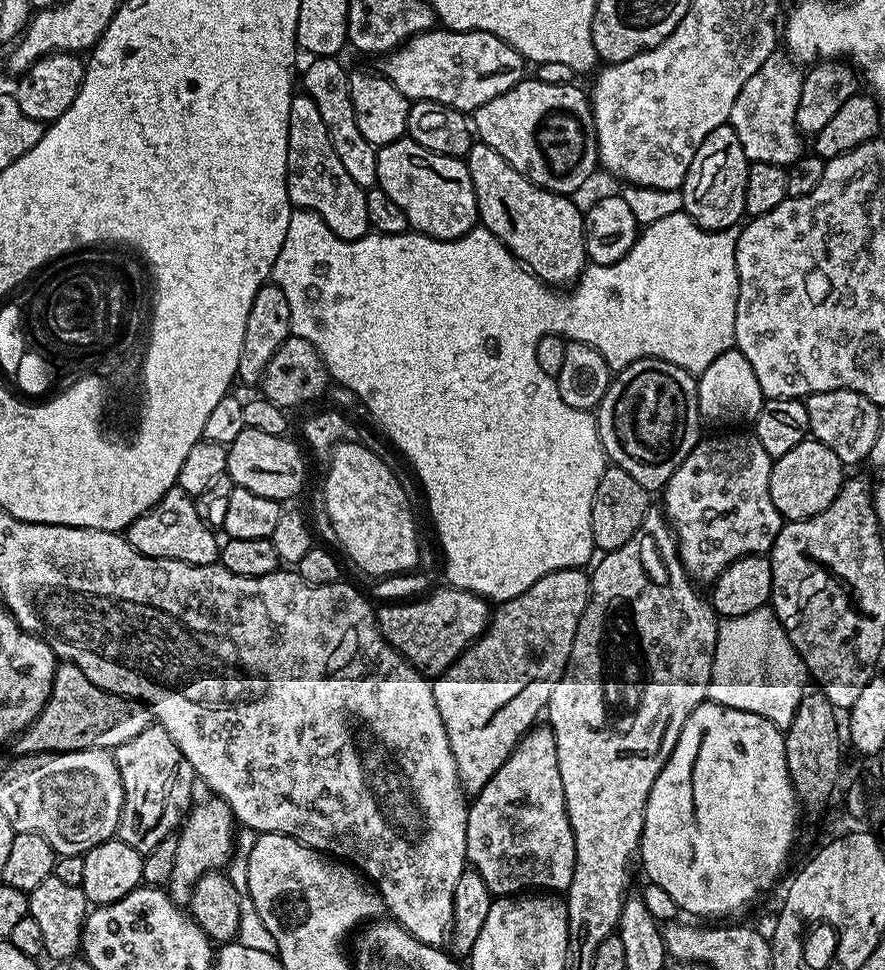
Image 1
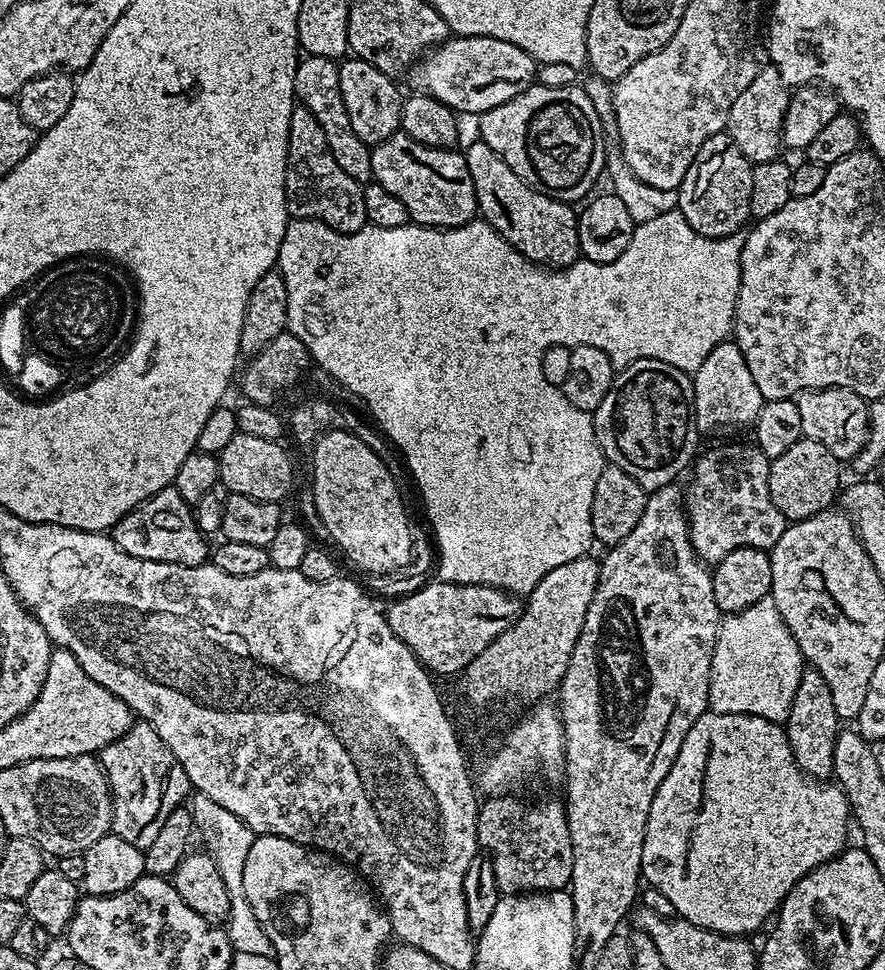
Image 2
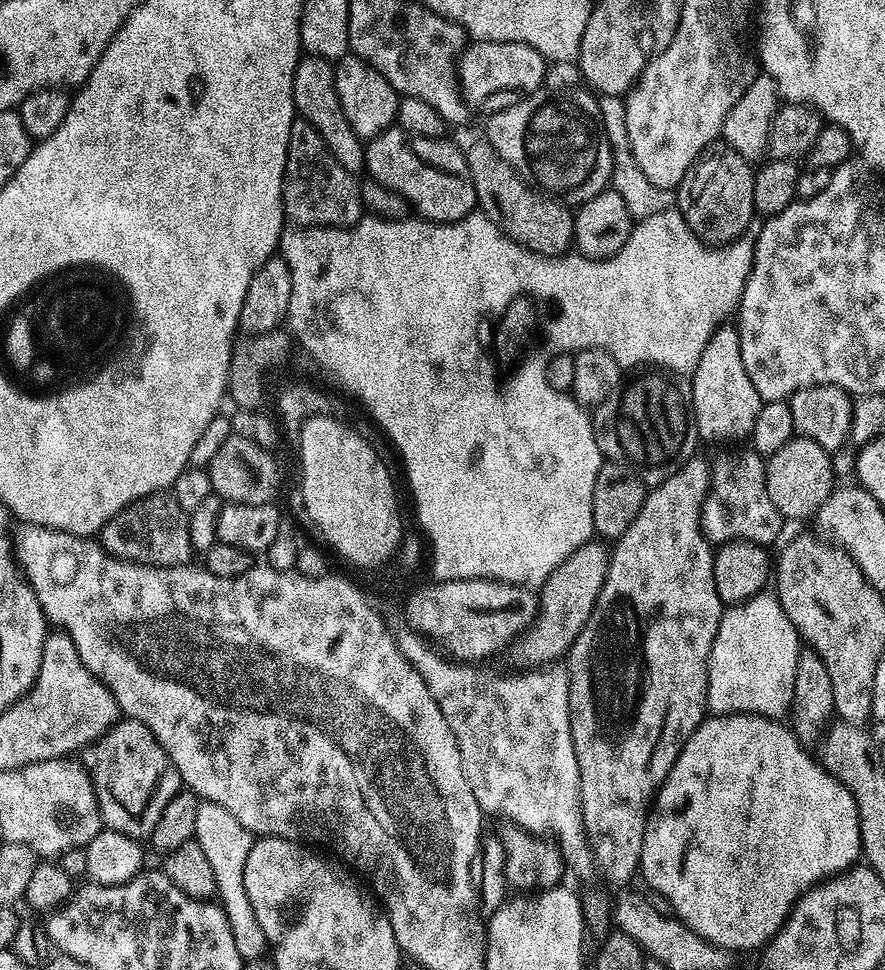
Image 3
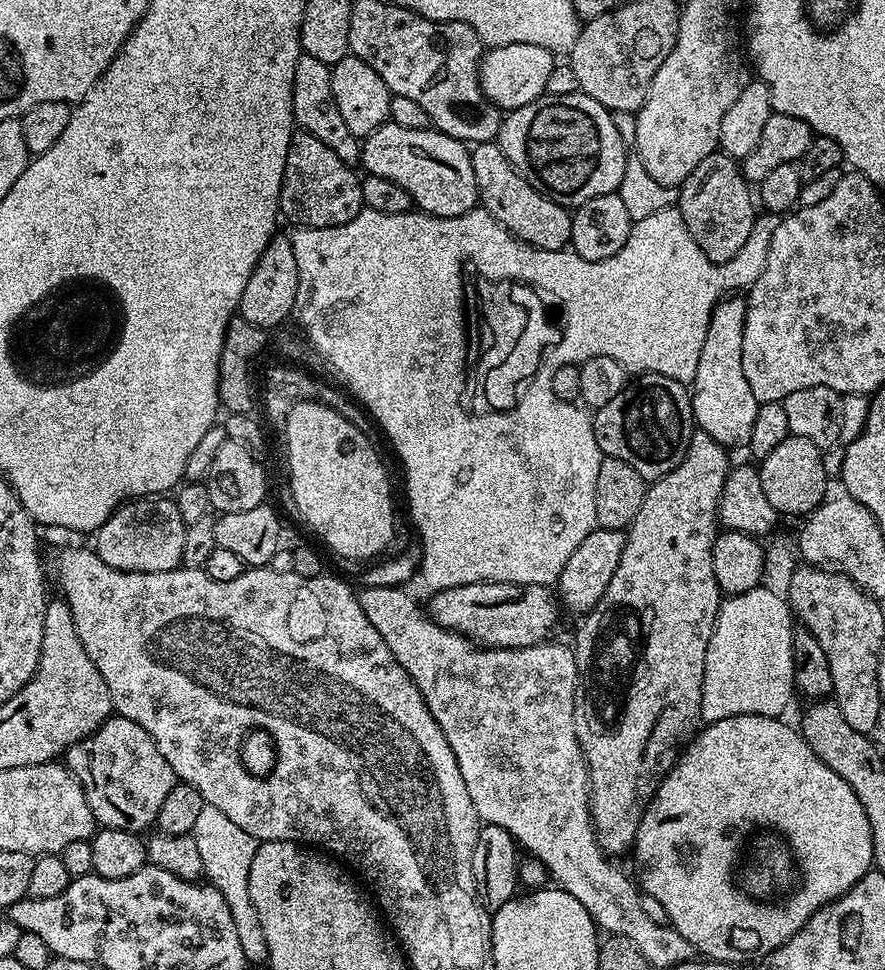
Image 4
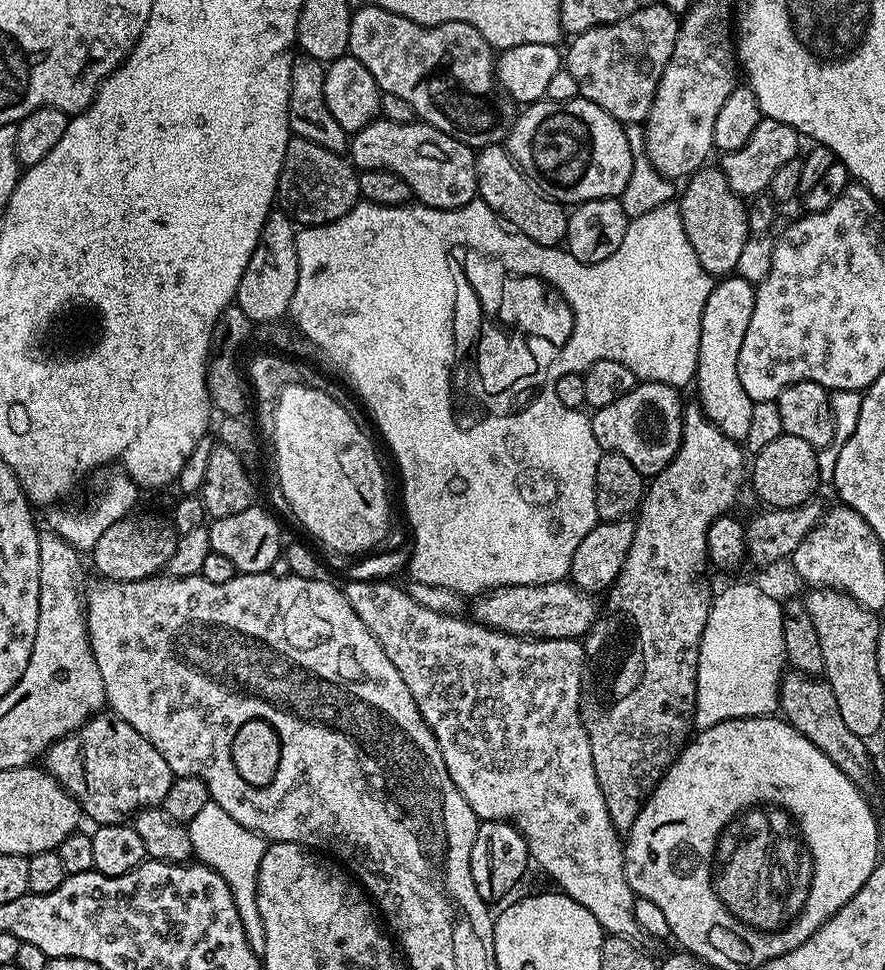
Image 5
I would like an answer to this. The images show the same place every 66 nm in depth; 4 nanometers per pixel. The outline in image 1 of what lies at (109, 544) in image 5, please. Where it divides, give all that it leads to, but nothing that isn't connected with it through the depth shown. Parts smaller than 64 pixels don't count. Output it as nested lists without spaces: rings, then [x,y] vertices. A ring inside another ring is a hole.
[[[174,487],[150,510],[146,510],[126,529],[126,538],[138,554],[159,560],[177,560],[194,566],[215,564],[220,559],[221,541],[202,518],[198,518],[196,501],[181,488]]]

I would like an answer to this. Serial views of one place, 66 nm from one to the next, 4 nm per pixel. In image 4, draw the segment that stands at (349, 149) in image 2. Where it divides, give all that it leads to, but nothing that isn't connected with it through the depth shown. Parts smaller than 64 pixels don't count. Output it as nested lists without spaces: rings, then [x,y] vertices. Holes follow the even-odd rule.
[[[302,54],[294,66],[294,82],[292,83],[292,119],[295,127],[301,132],[314,134],[318,142],[323,142],[329,150],[334,150],[338,158],[349,166],[360,164],[361,141],[350,129],[338,111],[334,102],[334,90],[330,90],[332,69],[329,65],[318,62],[318,58]]]

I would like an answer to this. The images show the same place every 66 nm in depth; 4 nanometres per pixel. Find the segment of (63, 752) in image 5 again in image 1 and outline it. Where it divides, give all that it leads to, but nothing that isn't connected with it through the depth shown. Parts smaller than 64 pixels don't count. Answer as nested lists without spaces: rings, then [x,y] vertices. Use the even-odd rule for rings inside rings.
[[[155,722],[142,730],[142,734],[130,738],[130,742],[122,742],[122,746],[114,750],[114,755],[124,795],[116,836],[126,842],[126,846],[134,846],[134,850],[143,854],[154,850],[158,842],[181,827],[193,803],[192,784],[197,783],[196,771],[190,762],[186,762],[182,750],[174,746],[174,738]]]

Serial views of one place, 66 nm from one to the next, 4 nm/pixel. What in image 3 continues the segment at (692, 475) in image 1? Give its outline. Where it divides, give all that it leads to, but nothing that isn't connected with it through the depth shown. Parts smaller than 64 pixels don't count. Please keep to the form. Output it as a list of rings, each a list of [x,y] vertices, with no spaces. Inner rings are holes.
[[[745,450],[733,456],[720,456],[710,464],[712,477],[708,493],[700,506],[700,528],[709,544],[719,546],[731,540],[745,540],[755,544],[772,546],[786,525],[778,506],[770,502],[770,490],[766,490],[766,460],[757,452]]]

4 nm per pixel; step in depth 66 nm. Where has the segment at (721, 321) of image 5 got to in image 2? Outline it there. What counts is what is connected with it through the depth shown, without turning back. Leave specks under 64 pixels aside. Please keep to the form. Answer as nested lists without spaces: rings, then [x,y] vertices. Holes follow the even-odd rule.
[[[727,340],[716,346],[692,377],[695,386],[696,431],[699,435],[728,438],[731,437],[728,435],[746,427],[749,429],[755,423],[765,399],[755,385],[750,368],[735,341]]]

